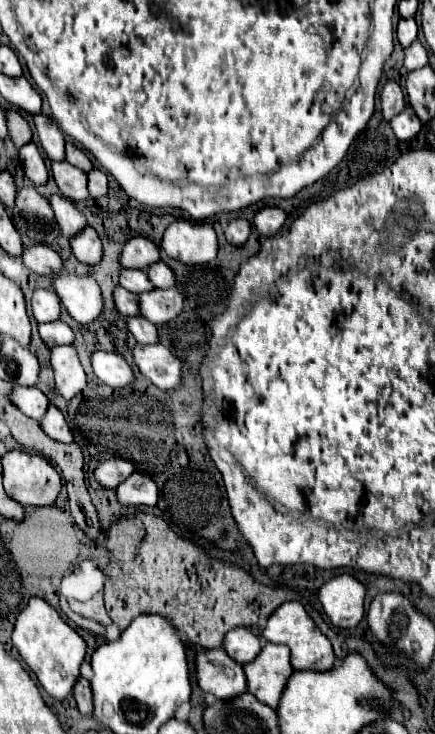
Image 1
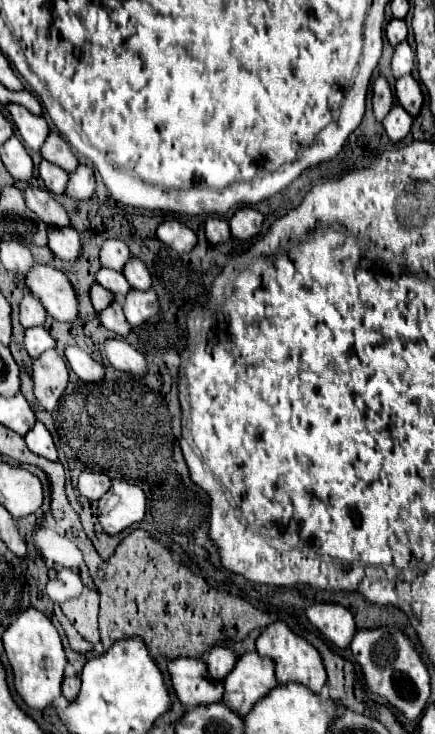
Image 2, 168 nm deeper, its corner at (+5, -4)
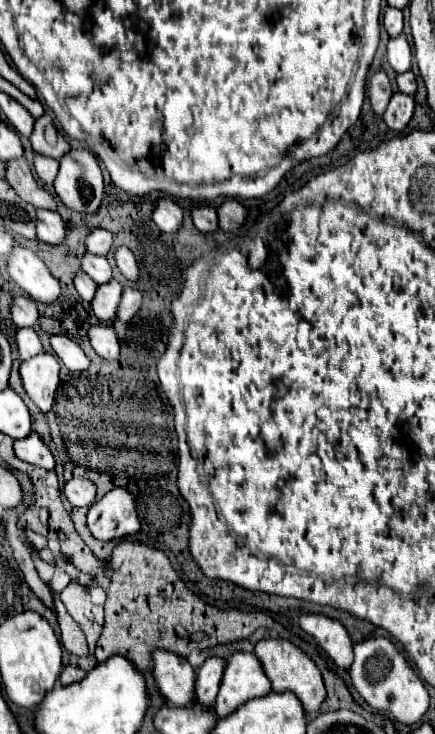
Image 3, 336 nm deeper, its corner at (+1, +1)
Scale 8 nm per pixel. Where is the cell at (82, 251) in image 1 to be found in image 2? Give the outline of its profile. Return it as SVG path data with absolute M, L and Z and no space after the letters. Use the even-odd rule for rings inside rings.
M72 226L64 228L50 228L48 230L48 248L54 252L54 256L62 260L76 260L78 248L80 248L80 236Z

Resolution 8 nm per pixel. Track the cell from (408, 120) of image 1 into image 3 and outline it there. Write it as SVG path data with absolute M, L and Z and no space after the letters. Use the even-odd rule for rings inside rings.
M394 93L384 113L384 121L392 131L404 131L414 115L414 97Z

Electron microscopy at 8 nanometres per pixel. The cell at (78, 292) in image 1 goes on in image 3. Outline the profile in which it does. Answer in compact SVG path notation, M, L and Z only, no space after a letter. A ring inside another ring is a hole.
M16 245L8 259L8 271L18 287L24 289L34 301L46 305L58 303L62 291L60 281L50 275L50 269L34 251Z

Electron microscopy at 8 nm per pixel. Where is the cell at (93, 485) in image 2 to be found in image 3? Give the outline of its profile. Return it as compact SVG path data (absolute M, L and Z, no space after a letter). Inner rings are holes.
M72 479L64 485L64 493L74 507L88 507L96 501L96 483L90 479Z

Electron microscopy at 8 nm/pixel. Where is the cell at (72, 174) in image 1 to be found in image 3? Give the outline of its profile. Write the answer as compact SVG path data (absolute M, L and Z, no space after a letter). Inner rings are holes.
M36 155L34 167L36 167L38 177L46 183L46 187L52 187L54 179L58 175L58 161L50 159L50 157L44 157L44 155Z

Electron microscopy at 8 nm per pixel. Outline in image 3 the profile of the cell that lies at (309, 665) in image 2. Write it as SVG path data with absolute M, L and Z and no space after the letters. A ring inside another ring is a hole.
M270 637L270 639L262 639L256 643L254 649L256 657L262 661L262 667L272 683L274 691L292 691L298 695L298 699L302 701L306 713L312 713L320 707L320 703L326 699L326 687L322 681L322 675L316 667L316 663L294 643L290 643L288 639L282 637Z

